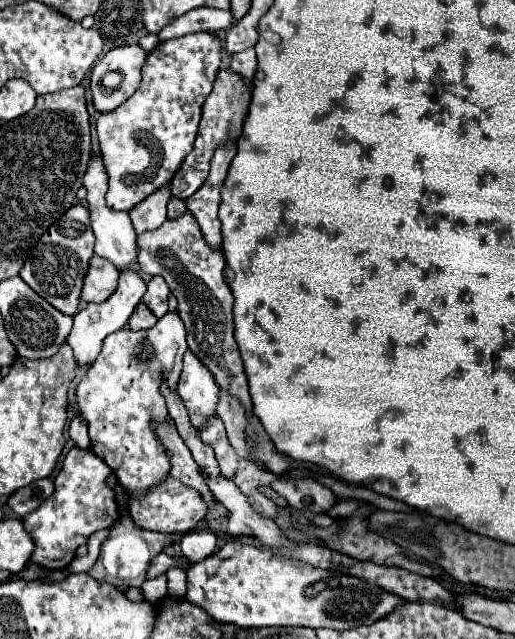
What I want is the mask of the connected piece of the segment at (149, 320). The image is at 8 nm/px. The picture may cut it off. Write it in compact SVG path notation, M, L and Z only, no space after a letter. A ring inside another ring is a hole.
M140 302L138 308L134 310L134 314L130 316L128 326L132 330L144 330L144 328L152 328L156 322L158 322L158 318L152 314L152 310L144 302Z

